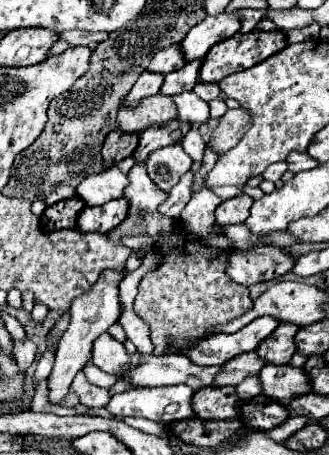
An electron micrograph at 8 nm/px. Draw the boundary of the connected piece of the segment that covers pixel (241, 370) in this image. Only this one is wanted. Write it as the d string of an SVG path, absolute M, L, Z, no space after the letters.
M254 352L240 354L240 356L232 358L232 362L226 362L226 364L220 368L220 374L216 374L214 386L236 386L236 384L242 382L248 374L258 374L264 364L266 364L266 362L260 360Z

